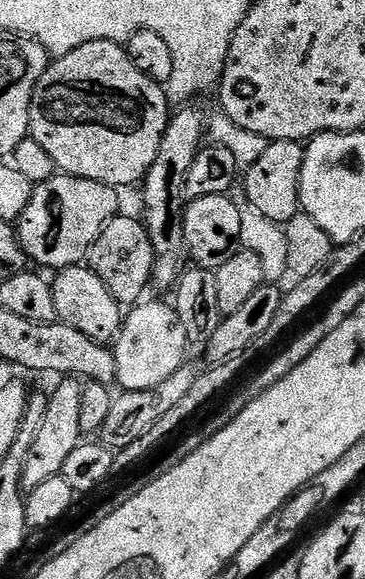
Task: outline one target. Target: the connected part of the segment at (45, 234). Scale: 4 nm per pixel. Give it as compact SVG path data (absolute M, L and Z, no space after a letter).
M56 173L49 181L38 184L32 190L29 205L25 205L25 213L21 213L21 217L17 220L17 234L24 256L30 262L32 259L36 263L36 265L34 264L36 268L62 269L82 264L88 258L91 246L97 241L97 237L105 229L105 225L120 214L119 195L120 192L116 188L62 173Z

